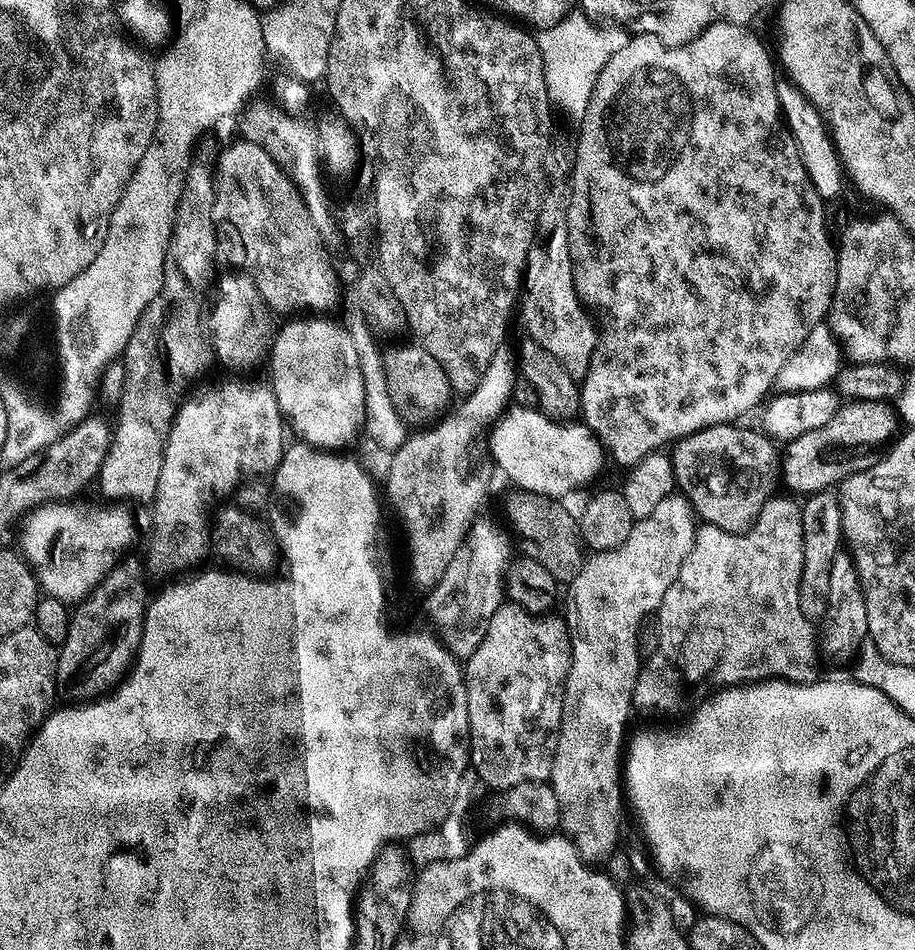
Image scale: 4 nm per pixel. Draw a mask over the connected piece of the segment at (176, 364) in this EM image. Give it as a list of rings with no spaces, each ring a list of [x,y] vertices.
[[[193,171],[186,182],[184,195],[180,199],[180,205],[176,210],[176,230],[172,233],[172,243],[168,248],[168,263],[164,265],[164,287],[162,294],[157,296],[154,303],[144,311],[144,314],[138,326],[134,330],[134,334],[130,334],[130,342],[124,347],[122,353],[122,361],[125,366],[125,386],[124,392],[121,395],[118,413],[120,413],[115,420],[114,435],[112,438],[112,445],[106,454],[106,462],[102,462],[100,467],[100,474],[98,477],[98,485],[100,484],[100,492],[105,496],[108,502],[124,502],[120,500],[145,500],[151,501],[158,490],[158,478],[162,474],[162,462],[164,461],[164,447],[168,441],[168,435],[172,429],[172,423],[176,417],[176,410],[180,407],[182,401],[185,399],[186,393],[193,387],[192,379],[203,370],[208,364],[208,356],[210,360],[210,340],[206,335],[206,296],[204,300],[204,290],[209,289],[210,280],[208,278],[212,272],[214,258],[216,256],[216,231],[218,225],[212,218],[213,194],[212,194],[212,180],[207,171],[196,172]]]

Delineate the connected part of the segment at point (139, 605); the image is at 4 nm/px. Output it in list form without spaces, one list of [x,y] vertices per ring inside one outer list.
[[[125,555],[88,595],[70,612],[70,630],[66,642],[59,645],[56,657],[56,678],[61,689],[68,688],[72,698],[98,698],[118,684],[131,667],[140,648],[144,609],[148,607],[150,591],[144,585],[146,564],[136,556]]]

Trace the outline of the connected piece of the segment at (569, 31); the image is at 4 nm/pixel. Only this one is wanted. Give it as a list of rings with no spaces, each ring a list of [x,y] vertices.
[[[573,10],[549,28],[541,28],[535,33],[536,45],[542,54],[544,77],[549,101],[557,109],[562,108],[575,118],[583,117],[598,74],[606,62],[620,49],[621,41],[612,32],[596,32],[593,21],[583,11]]]

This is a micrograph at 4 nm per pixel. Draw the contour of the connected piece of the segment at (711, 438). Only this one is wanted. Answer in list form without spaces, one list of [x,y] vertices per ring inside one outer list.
[[[735,423],[719,424],[684,436],[671,445],[670,455],[676,487],[692,503],[692,511],[704,524],[713,524],[718,530],[747,532],[758,518],[762,506],[773,499],[781,457],[778,448],[767,435],[752,428],[736,428]]]

